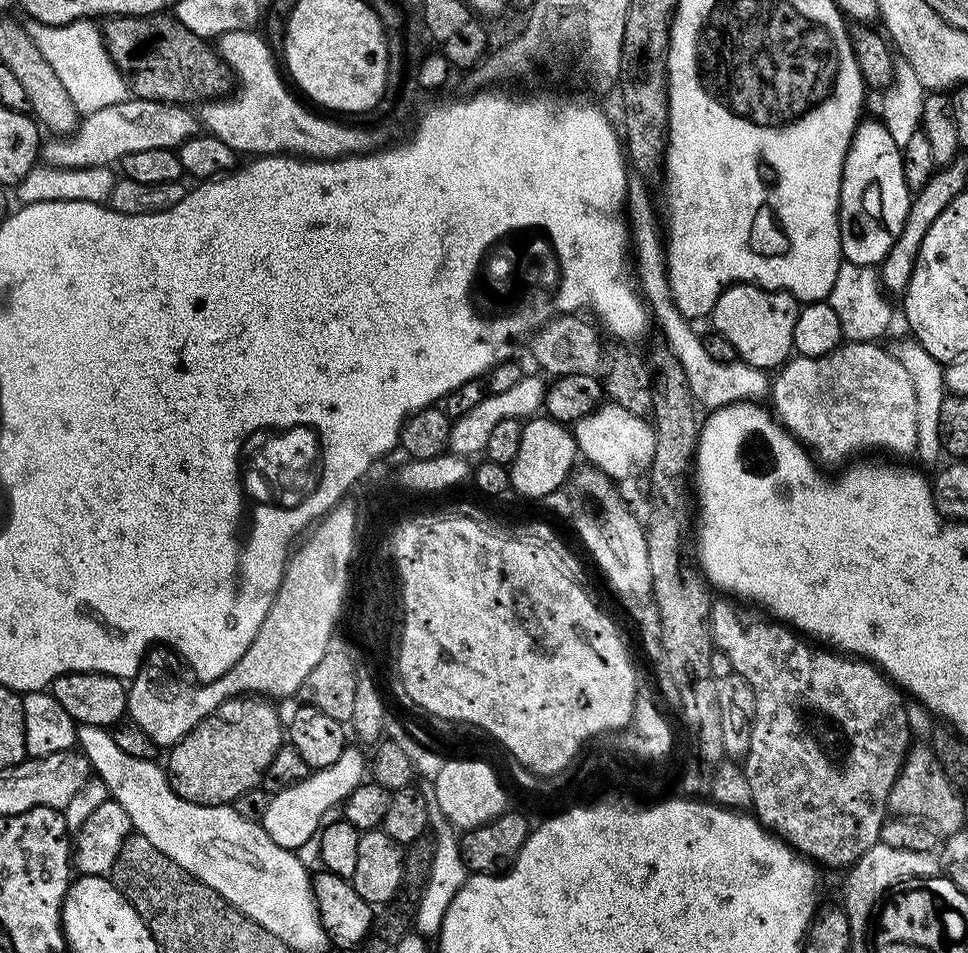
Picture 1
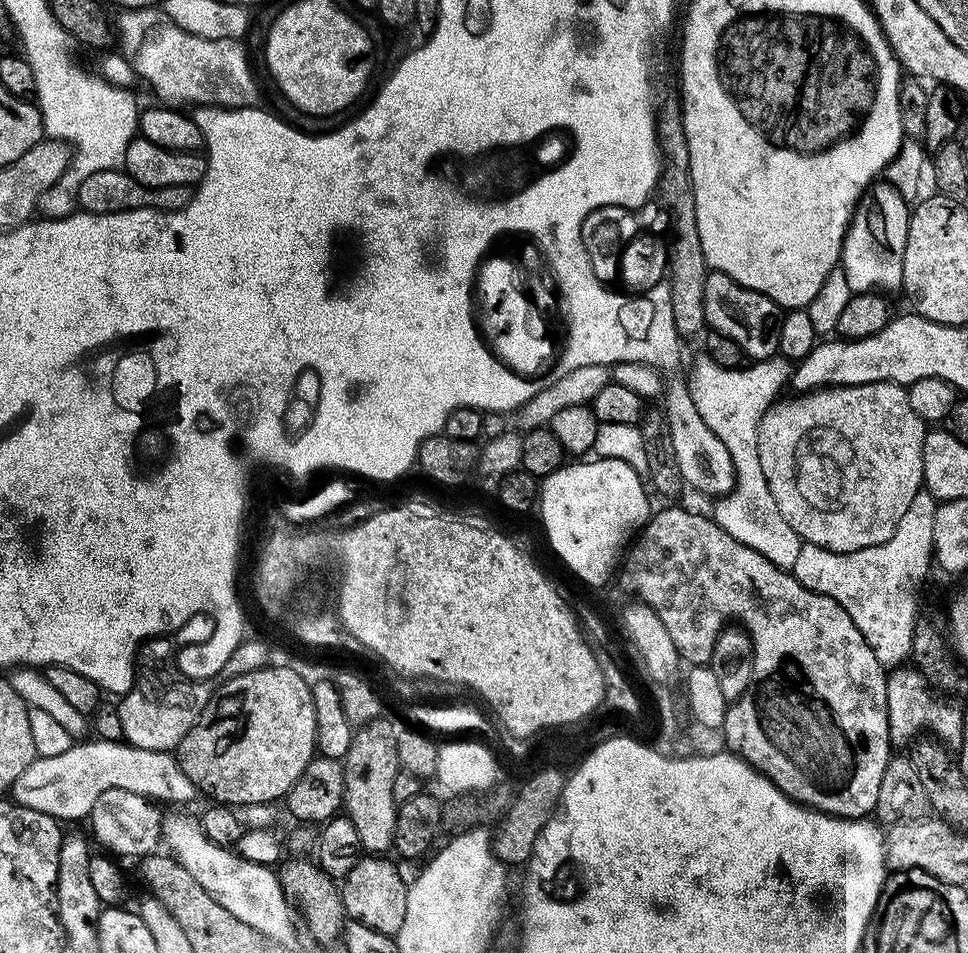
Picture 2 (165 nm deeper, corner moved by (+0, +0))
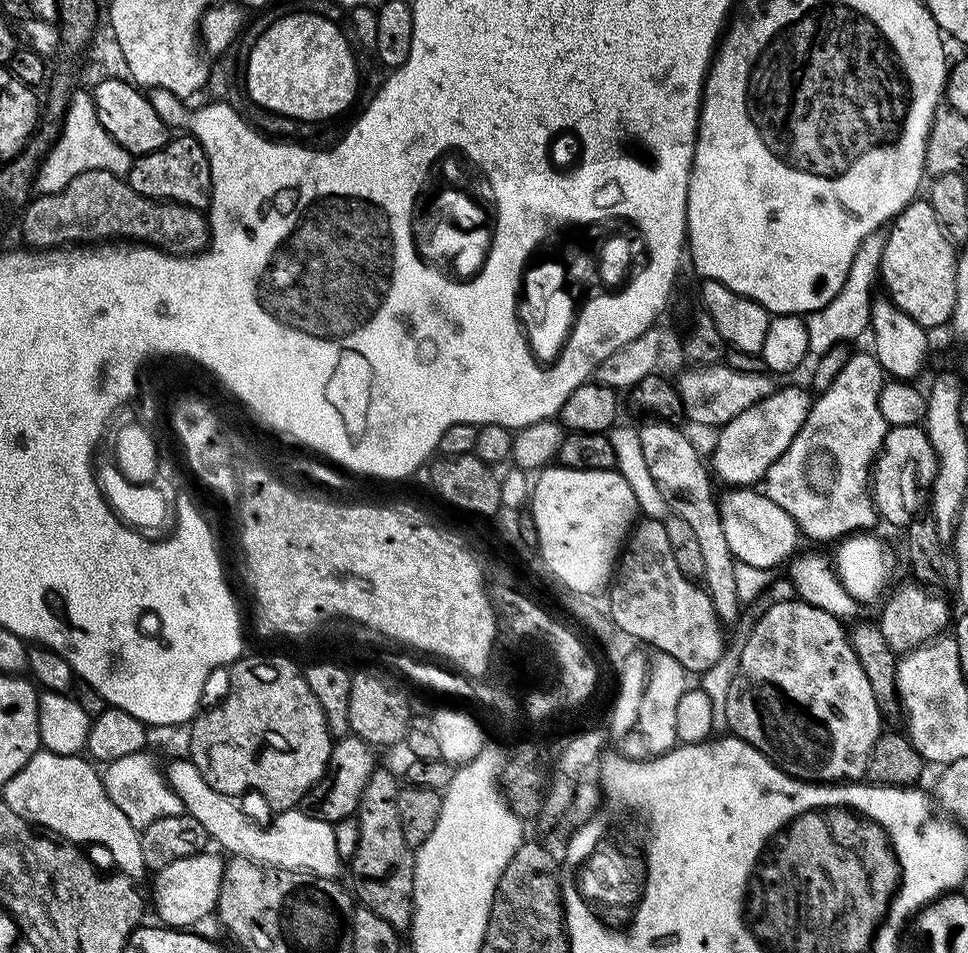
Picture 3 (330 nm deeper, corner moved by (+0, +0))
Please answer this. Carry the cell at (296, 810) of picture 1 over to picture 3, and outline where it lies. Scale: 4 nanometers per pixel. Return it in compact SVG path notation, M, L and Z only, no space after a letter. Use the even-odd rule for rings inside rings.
M209 851L178 859L155 873L154 908L165 927L182 930L193 927L194 923L215 911L221 890L225 861Z

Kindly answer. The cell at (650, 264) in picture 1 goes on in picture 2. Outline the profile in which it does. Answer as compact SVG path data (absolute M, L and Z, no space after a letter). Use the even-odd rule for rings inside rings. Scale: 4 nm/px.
M705 354L699 356L690 372L688 391L706 426L726 446L734 462L736 478L732 491L713 503L714 511L711 511L710 516L734 540L756 550L780 569L793 571L803 540L778 510L769 483L766 482L762 462L759 461L757 446L758 426L781 395L780 390L787 387L794 369L793 361L777 354L769 361L726 368Z

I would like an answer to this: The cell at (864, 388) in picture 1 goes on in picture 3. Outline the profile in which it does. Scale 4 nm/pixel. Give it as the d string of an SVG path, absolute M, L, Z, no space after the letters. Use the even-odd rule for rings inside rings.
M853 351L842 367L841 373L834 378L828 390L811 401L809 416L790 442L789 448L768 470L762 481L763 491L790 518L794 518L797 529L812 540L832 540L839 542L846 536L864 534L878 523L878 513L870 491L870 477L873 475L874 461L879 456L890 425L882 418L880 392L886 383L883 366L876 361L871 351Z

